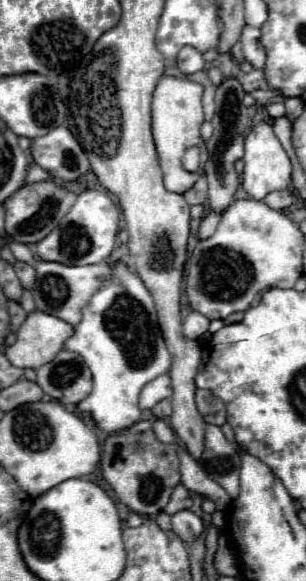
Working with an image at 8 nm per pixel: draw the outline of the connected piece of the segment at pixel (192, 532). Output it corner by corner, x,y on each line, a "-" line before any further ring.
180,510
172,516
172,532
178,534
184,542
192,542
196,540
204,530
202,520
190,512
190,510

